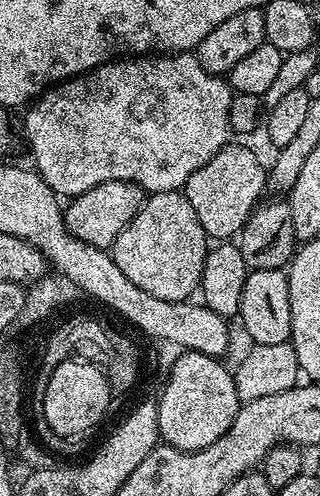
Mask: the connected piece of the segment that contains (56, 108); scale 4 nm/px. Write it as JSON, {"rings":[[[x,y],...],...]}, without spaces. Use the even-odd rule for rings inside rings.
{"rings":[[[178,52],[176,54],[138,54],[127,56],[116,60],[108,60],[98,68],[85,72],[82,76],[73,76],[69,80],[63,80],[59,84],[54,84],[44,94],[37,97],[28,105],[29,113],[25,116],[25,136],[29,139],[29,148],[33,151],[32,163],[35,170],[45,179],[47,186],[57,193],[61,198],[72,198],[99,186],[103,182],[131,182],[138,184],[145,189],[146,193],[154,192],[176,192],[184,189],[187,178],[199,170],[226,144],[230,143],[231,133],[229,131],[229,111],[235,93],[229,86],[225,76],[216,76],[207,70],[197,61],[196,55],[189,52]]]}

